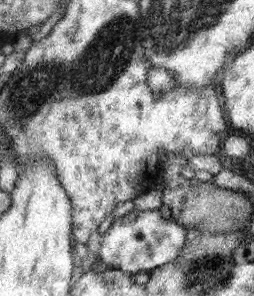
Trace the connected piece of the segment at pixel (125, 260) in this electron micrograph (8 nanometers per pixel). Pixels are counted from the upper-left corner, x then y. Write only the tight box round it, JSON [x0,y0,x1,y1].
[99,210,187,272]

